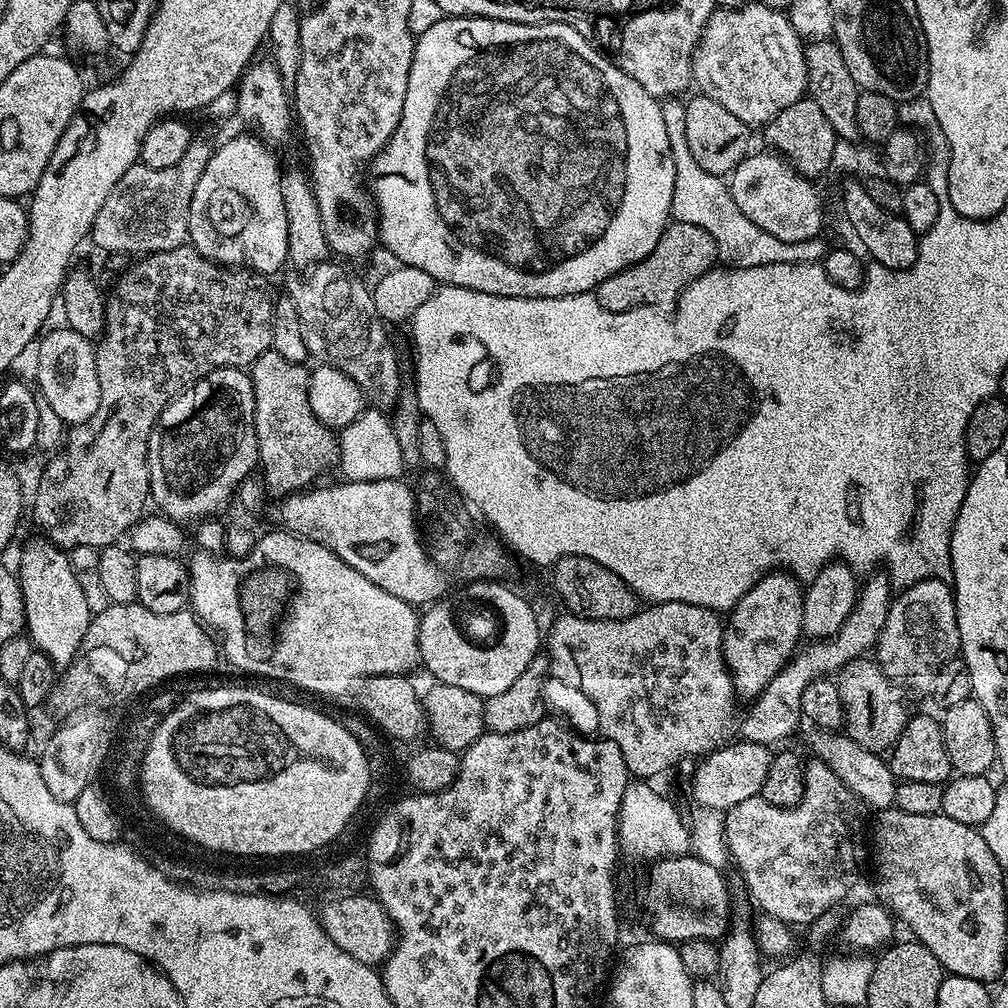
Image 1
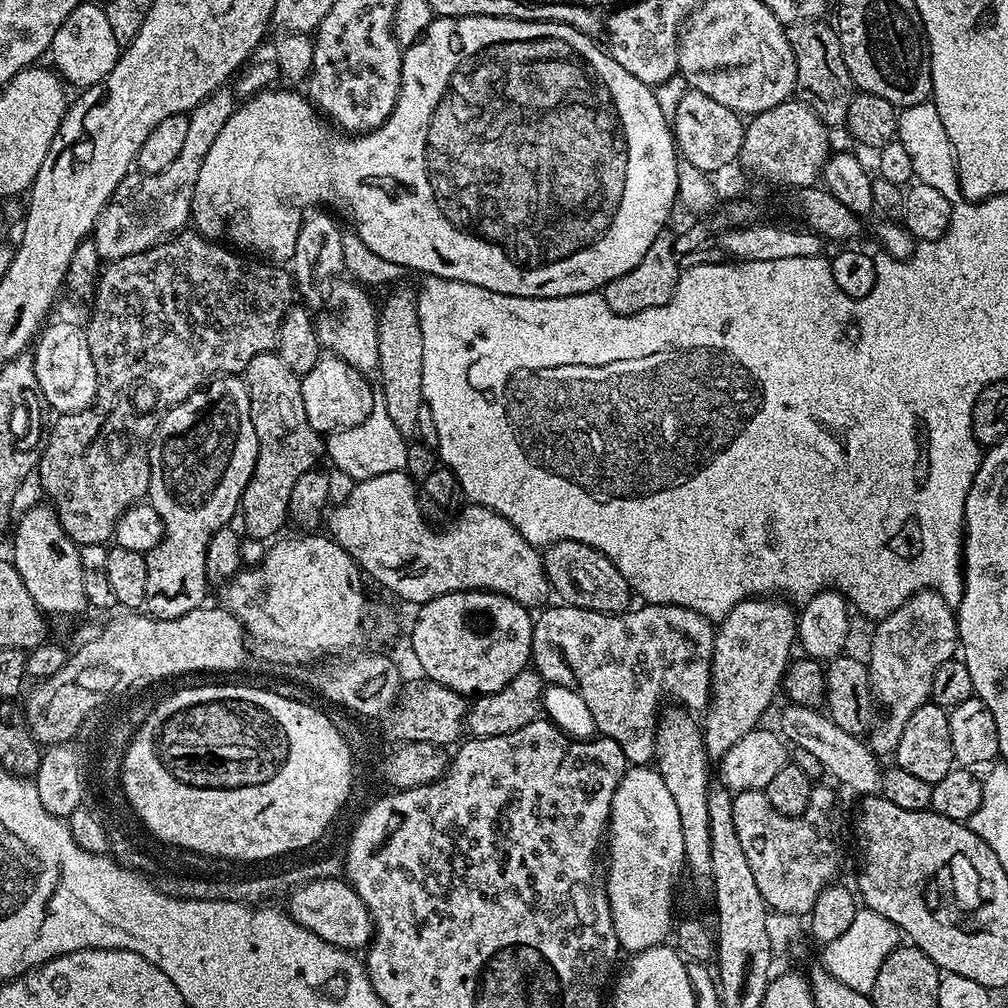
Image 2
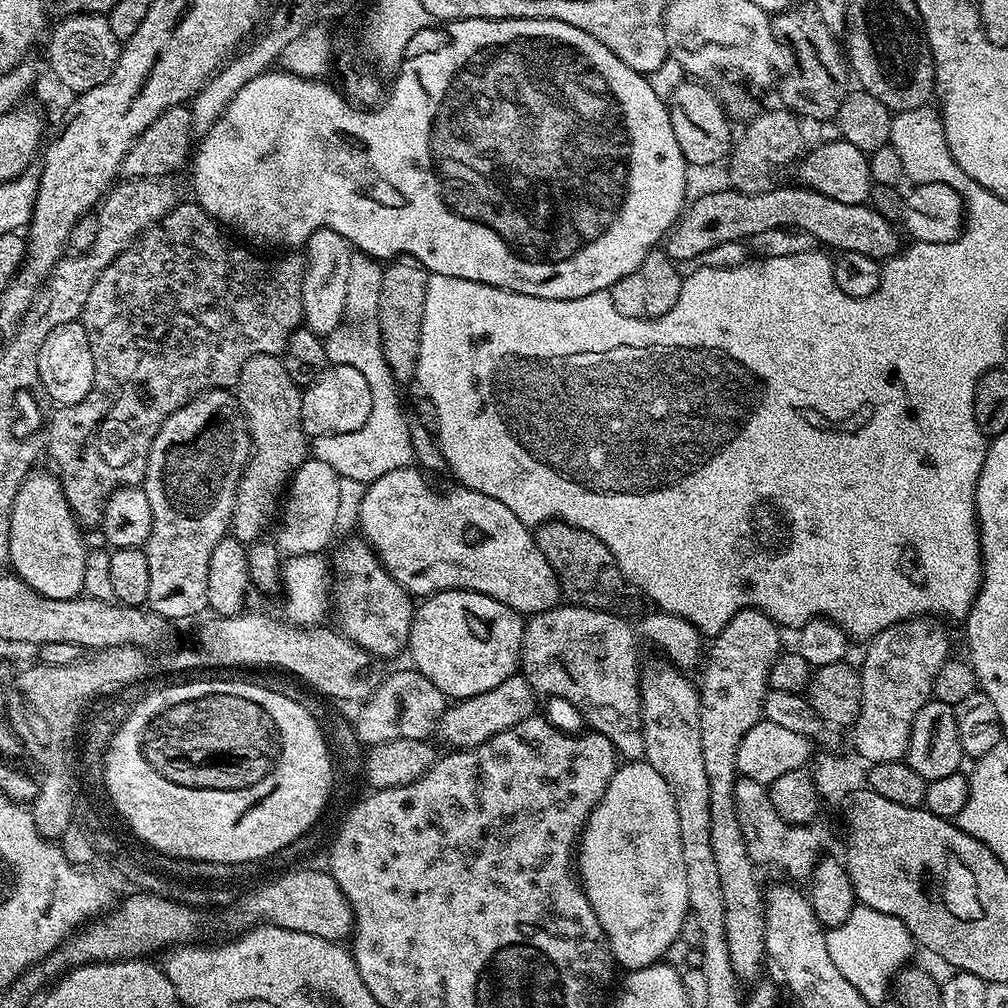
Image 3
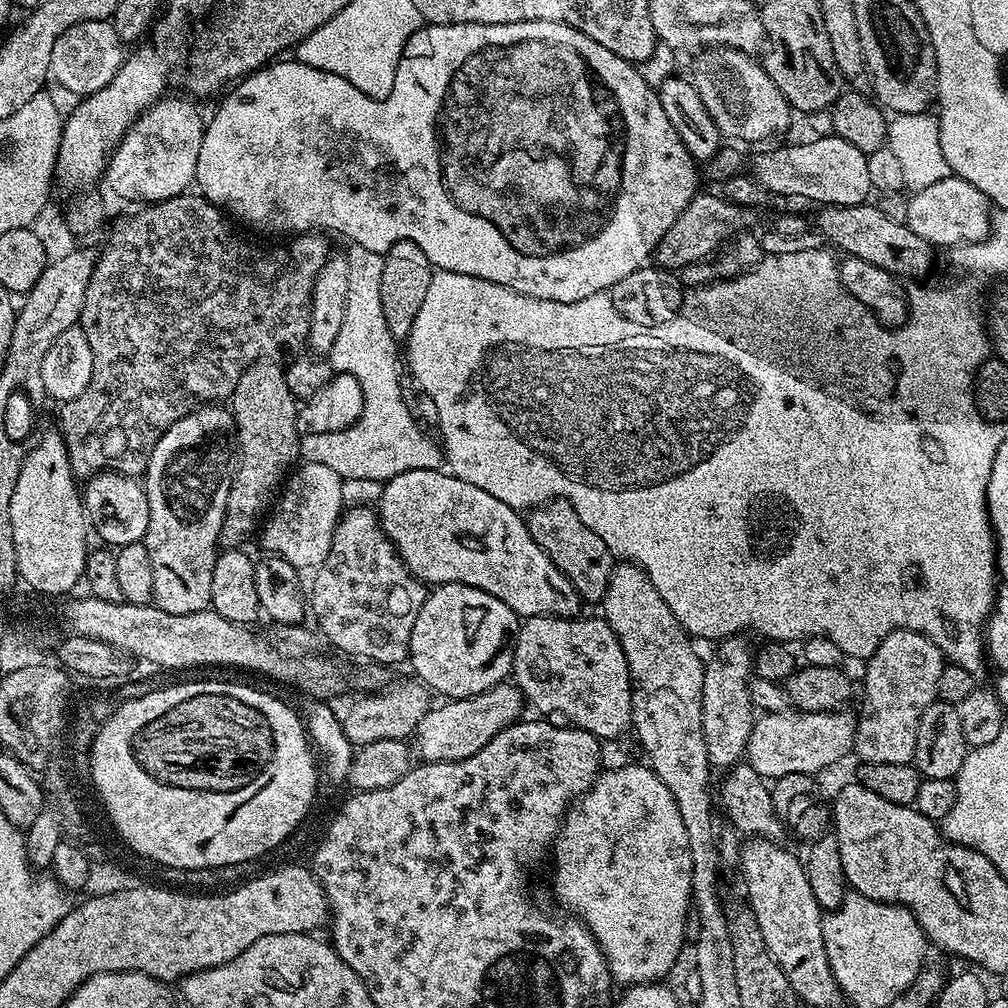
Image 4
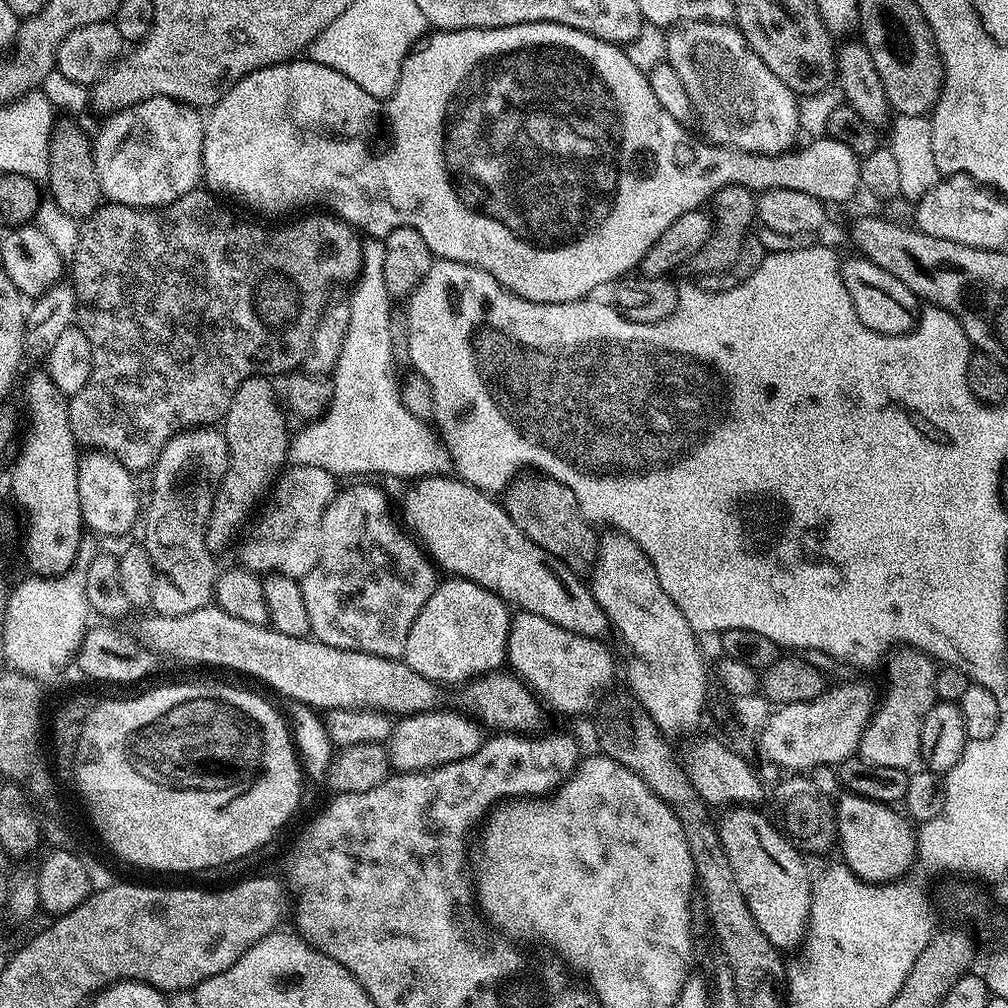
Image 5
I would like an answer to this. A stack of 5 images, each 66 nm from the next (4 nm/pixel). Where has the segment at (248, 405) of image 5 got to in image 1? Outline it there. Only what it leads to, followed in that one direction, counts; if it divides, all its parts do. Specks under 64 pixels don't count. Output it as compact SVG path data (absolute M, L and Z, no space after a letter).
M263 352L250 365L254 386L254 426L258 438L259 467L264 467L262 484L276 498L315 485L323 472L340 463L340 442L337 433L315 417L308 397L309 369L304 364L286 362L282 354Z

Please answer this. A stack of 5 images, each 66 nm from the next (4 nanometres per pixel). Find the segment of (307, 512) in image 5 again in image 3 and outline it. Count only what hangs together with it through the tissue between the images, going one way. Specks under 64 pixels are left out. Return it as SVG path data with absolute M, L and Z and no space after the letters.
M315 458L301 462L297 472L292 473L286 499L275 525L274 543L281 553L288 556L314 556L325 551L323 548L331 542L336 523L340 520L340 484L342 477L334 470L334 466L326 466L326 462Z

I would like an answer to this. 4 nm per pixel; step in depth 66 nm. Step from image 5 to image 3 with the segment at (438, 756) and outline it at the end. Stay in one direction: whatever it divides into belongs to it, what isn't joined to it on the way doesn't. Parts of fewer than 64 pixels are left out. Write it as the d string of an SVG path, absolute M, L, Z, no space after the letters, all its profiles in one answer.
M514 674L506 678L506 682L494 686L494 690L486 690L465 700L456 700L453 708L452 705L445 707L438 736L441 736L452 750L485 744L490 738L494 738L494 734L510 730L518 722L533 715L537 711L536 700L538 701L538 693L530 686L530 682L526 682L522 674Z

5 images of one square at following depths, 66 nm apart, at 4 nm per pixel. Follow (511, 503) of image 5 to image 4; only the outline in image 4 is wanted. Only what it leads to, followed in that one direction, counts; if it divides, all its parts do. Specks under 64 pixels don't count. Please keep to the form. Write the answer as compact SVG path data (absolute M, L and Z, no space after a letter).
M557 498L531 509L527 513L526 523L530 530L530 538L534 538L534 542L538 542L538 546L548 555L550 562L554 562L554 566L558 566L558 570L562 570L562 574L570 578L581 601L603 601L614 567L614 557L606 542L602 542L602 538L598 538L598 534L594 534L594 530L590 530L590 526L582 522L582 518L578 518L578 510L574 510L574 506L570 506L568 500Z

